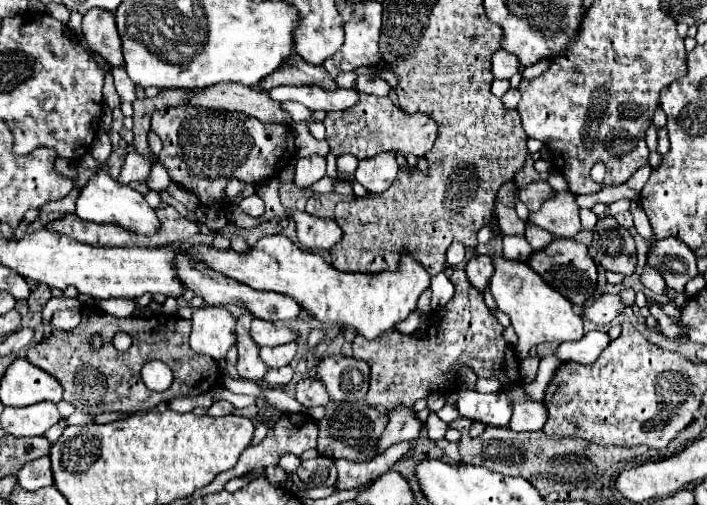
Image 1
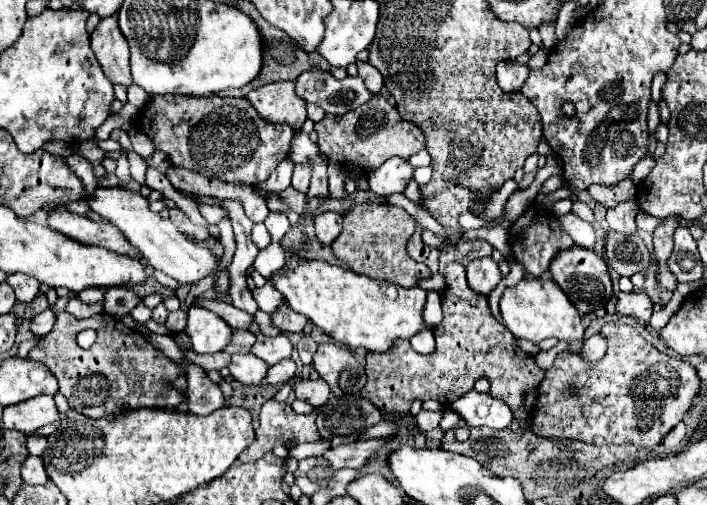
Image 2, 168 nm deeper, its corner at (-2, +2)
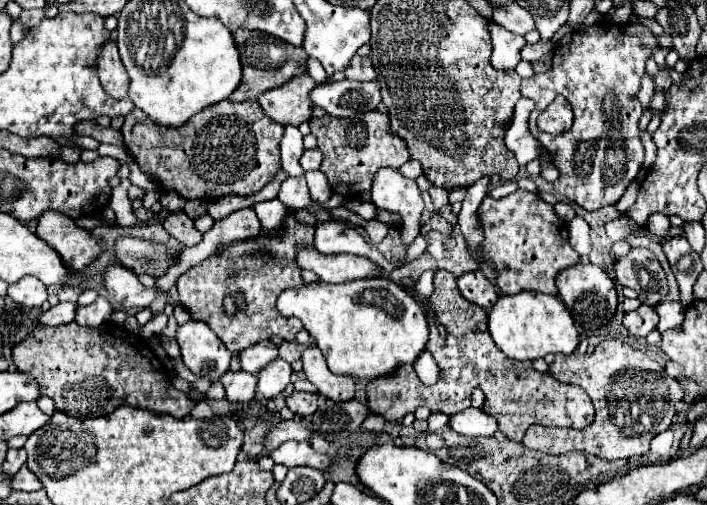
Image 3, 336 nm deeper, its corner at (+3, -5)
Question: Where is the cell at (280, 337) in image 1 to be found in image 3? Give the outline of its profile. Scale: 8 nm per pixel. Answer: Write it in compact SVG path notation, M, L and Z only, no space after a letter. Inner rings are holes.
M108 265L106 271L102 273L104 277L104 287L112 295L116 303L120 303L126 311L132 309L144 309L152 303L156 297L156 289L144 287L138 277L122 267L122 265Z

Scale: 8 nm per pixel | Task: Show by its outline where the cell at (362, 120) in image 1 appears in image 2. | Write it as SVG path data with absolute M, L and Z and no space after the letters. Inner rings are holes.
M373 94L371 100L363 104L363 108L355 108L343 116L327 114L325 120L317 122L315 132L319 136L321 152L329 160L347 168L375 170L391 156L407 160L409 156L425 150L425 136L417 128L417 124L403 120L397 108L391 106L389 100L381 94Z

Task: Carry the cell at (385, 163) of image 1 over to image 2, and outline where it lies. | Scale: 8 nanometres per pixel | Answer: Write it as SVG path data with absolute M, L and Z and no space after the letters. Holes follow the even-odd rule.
M389 158L375 172L369 172L367 182L375 194L387 196L387 194L403 192L411 178L413 178L413 166L407 160Z

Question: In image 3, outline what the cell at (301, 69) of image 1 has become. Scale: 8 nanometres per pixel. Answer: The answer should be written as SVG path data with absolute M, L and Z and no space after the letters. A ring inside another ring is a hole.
M238 29L232 33L240 59L242 59L242 83L238 85L238 91L230 95L230 101L246 101L246 99L256 99L264 91L270 91L274 87L284 85L292 77L298 77L306 71L306 51L302 47L294 47L274 35L262 33L262 31L248 31L248 29Z

